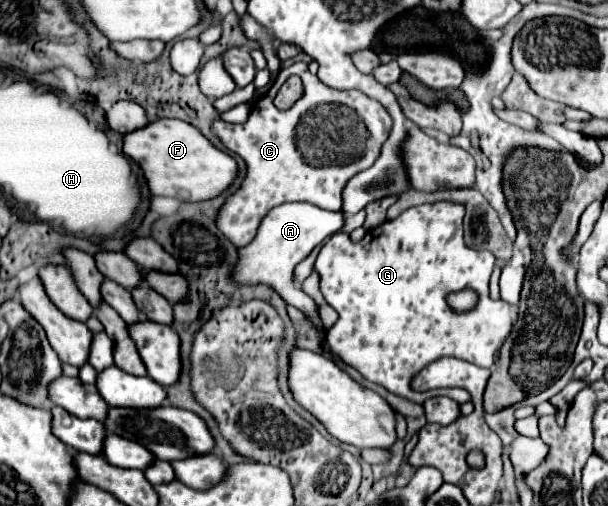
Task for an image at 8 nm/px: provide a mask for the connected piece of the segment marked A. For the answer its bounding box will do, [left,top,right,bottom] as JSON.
[235,203,345,329]

